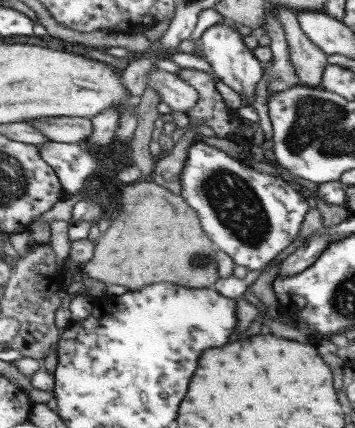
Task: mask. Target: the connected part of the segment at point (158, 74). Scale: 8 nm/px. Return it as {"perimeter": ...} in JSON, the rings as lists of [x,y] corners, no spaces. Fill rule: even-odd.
{"perimeter":[[[156,69],[148,75],[148,87],[152,87],[164,103],[174,111],[186,112],[199,99],[199,92],[178,74]]]}

